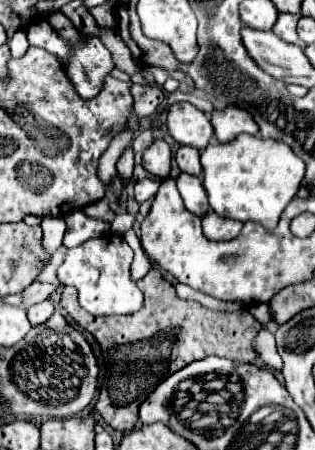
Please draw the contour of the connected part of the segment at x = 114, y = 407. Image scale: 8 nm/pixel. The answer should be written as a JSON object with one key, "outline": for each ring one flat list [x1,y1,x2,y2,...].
{"outline":[[157,267,139,279,139,289,145,293,145,303,131,315,91,317,91,313,79,305,75,287,65,287,61,297,61,307,81,327,91,331,101,345,105,373,99,383,99,399,95,409,101,413,105,423,121,431,135,427,139,419,139,405,161,381,185,365,209,355,235,359,239,363,253,363,257,353,251,349,251,341,261,329,259,321,255,321,245,307,237,311,213,311,197,301,179,299,175,295,175,287,161,277]]}

